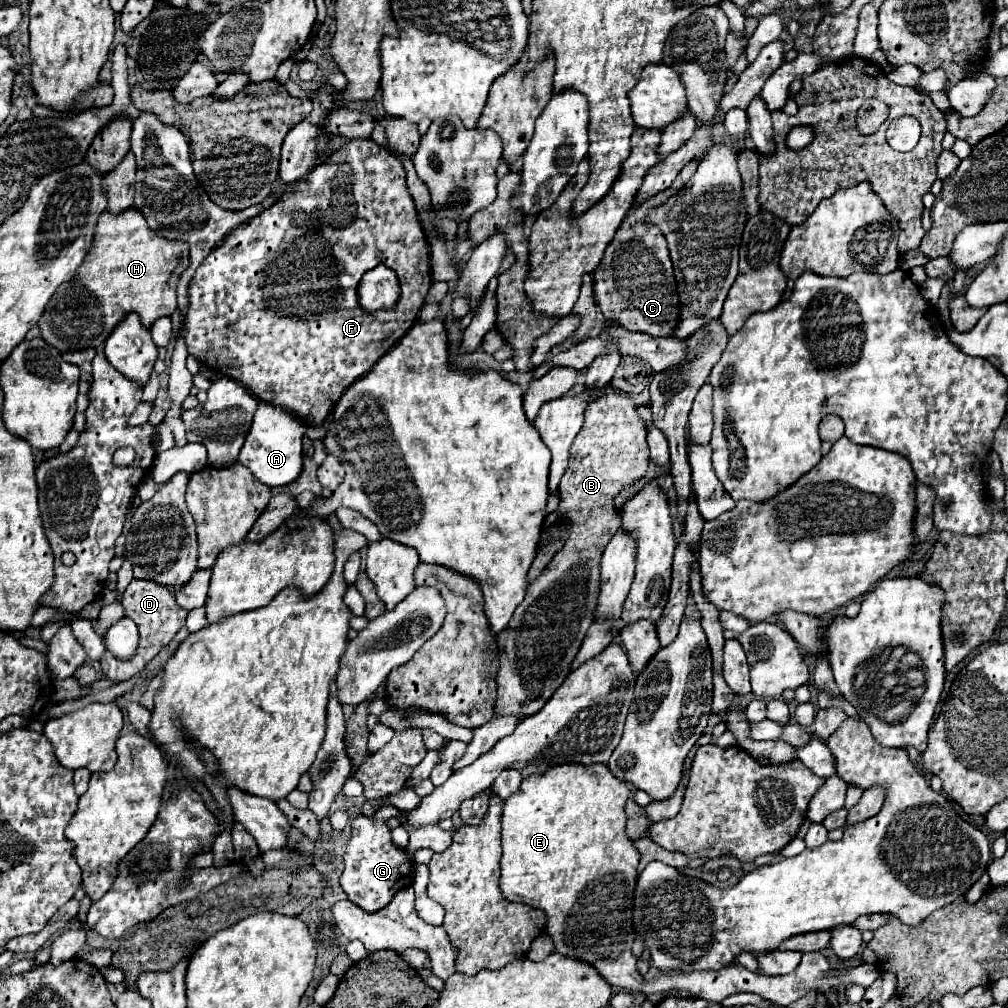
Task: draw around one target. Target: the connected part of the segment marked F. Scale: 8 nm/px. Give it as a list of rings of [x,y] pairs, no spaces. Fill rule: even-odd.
[[[351,140],[351,142],[345,142],[341,150],[333,152],[323,164],[319,164],[309,174],[309,178],[297,186],[297,192],[291,192],[291,196],[287,196],[287,200],[283,198],[275,206],[263,210],[253,220],[237,226],[229,236],[225,236],[223,244],[217,246],[203,260],[203,264],[197,268],[197,272],[195,272],[195,276],[191,280],[191,288],[189,288],[189,296],[187,296],[189,298],[189,308],[187,308],[187,316],[183,316],[183,328],[187,328],[187,332],[183,332],[183,338],[185,338],[185,344],[187,344],[187,352],[191,356],[195,356],[211,372],[219,372],[223,376],[229,376],[229,378],[241,382],[259,400],[263,400],[267,404],[287,408],[289,412],[295,412],[309,426],[323,426],[325,416],[339,402],[341,394],[355,380],[359,380],[363,374],[367,374],[373,368],[373,364],[385,352],[389,352],[391,346],[395,346],[409,332],[409,328],[417,322],[419,310],[425,304],[425,296],[427,296],[429,288],[431,288],[429,244],[427,244],[427,238],[423,234],[423,226],[419,222],[419,214],[415,210],[413,196],[411,196],[411,192],[407,188],[405,168],[401,166],[401,160],[397,156],[393,156],[387,148],[375,144],[373,140]],[[377,264],[385,264],[387,268],[391,268],[397,274],[401,292],[399,292],[397,304],[391,310],[379,310],[379,312],[369,314],[359,304],[357,286],[359,286],[361,276],[367,270],[373,270]]]

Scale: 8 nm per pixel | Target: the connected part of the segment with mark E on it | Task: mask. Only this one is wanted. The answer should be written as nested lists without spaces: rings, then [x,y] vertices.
[[[605,764],[553,766],[545,774],[527,776],[503,806],[501,894],[509,902],[523,902],[545,912],[547,932],[553,938],[555,952],[591,964],[615,988],[641,992],[645,980],[637,972],[637,958],[631,952],[635,942],[631,906],[639,852],[625,834],[627,816],[623,806],[627,798],[629,788]]]

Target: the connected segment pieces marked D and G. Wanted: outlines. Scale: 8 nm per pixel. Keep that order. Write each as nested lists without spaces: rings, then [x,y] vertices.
[[[133,580],[123,598],[121,598],[121,604],[125,608],[125,616],[135,620],[137,628],[139,628],[139,648],[135,652],[135,656],[131,656],[131,660],[115,660],[115,656],[111,656],[111,652],[103,652],[101,656],[101,670],[105,674],[105,678],[111,678],[111,680],[117,680],[117,682],[125,682],[129,680],[133,674],[141,672],[149,660],[153,660],[161,648],[165,648],[171,638],[179,632],[179,628],[185,624],[185,618],[187,618],[187,610],[179,608],[179,604],[175,604],[175,598],[171,596],[171,592],[161,586],[161,584],[155,584],[151,580]]]
[[[361,814],[355,816],[351,822],[351,838],[343,854],[343,864],[345,868],[339,880],[341,888],[347,898],[365,912],[379,912],[391,902],[391,896],[395,896],[395,892],[411,886],[411,876],[415,868],[415,862],[409,860],[405,850],[393,844],[387,822],[373,820]]]

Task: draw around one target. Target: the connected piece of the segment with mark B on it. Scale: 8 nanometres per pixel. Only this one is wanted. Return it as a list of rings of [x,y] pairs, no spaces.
[[[607,394],[601,400],[593,402],[589,408],[589,416],[571,444],[569,466],[561,478],[561,502],[559,508],[573,508],[569,512],[571,534],[565,546],[555,554],[555,558],[547,564],[547,568],[529,584],[525,600],[515,610],[509,626],[497,634],[499,644],[499,672],[497,672],[497,700],[495,712],[497,716],[533,716],[547,704],[565,676],[571,672],[571,660],[575,660],[575,652],[579,652],[579,644],[583,642],[589,626],[595,620],[595,608],[599,598],[599,560],[603,556],[603,548],[609,544],[611,536],[619,528],[619,510],[615,506],[615,498],[623,488],[629,488],[637,480],[647,474],[649,466],[649,448],[647,448],[647,426],[637,414],[635,400],[623,394]]]

